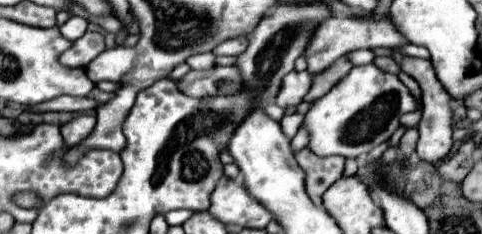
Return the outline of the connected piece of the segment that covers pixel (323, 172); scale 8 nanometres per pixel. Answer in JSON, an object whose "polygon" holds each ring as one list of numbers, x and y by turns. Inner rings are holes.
{"polygon":[[304,148,295,155,297,163,305,172,305,188,314,193,307,193,315,205,322,205,322,196,325,190,343,176,345,158,343,156,325,156,317,158,308,148],[311,160,314,160,314,164]]}

